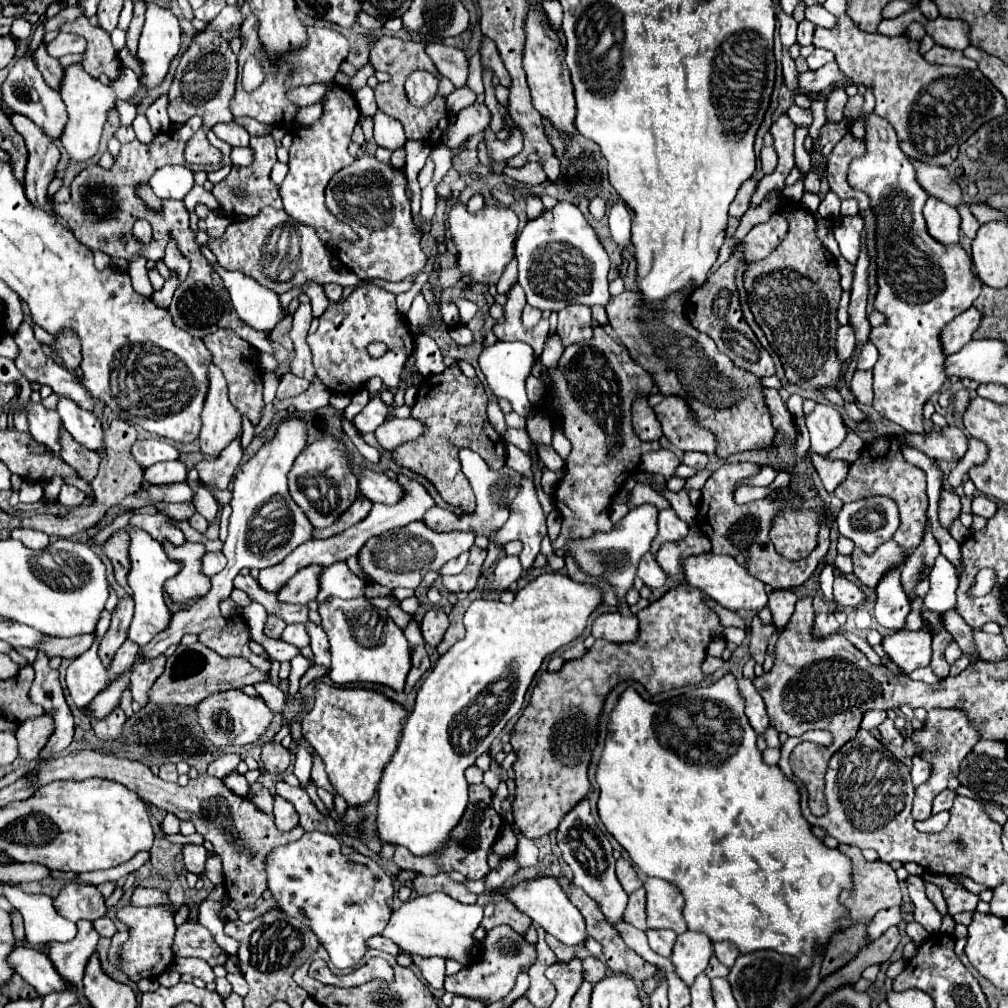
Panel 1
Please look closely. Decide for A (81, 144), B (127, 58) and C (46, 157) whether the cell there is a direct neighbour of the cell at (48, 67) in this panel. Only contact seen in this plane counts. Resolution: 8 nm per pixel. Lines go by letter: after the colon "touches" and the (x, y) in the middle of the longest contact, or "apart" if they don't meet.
A: touches (61, 78)
B: apart
C: apart

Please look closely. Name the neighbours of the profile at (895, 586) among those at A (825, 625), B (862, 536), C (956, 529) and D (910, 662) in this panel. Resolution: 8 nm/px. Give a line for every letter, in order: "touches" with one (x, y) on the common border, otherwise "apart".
A: apart
B: apart
C: apart
D: touches (895, 630)

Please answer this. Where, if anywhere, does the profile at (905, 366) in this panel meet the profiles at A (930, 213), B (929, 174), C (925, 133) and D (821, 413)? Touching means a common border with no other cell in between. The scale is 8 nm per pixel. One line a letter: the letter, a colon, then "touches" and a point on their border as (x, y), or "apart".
A: touches (927, 229)
B: touches (916, 178)
C: touches (895, 134)
D: apart

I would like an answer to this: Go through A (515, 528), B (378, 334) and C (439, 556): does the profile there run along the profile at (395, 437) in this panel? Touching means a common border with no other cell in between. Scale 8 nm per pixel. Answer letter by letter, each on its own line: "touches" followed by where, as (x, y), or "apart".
A: apart
B: apart
C: apart

